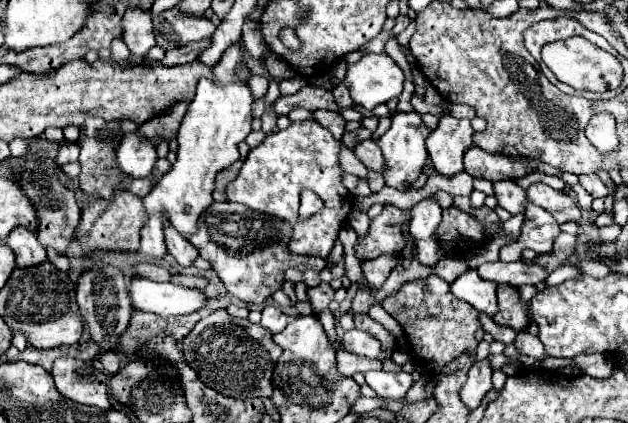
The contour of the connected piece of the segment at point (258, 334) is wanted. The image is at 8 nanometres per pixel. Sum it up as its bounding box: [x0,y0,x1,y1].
[182,309,282,399]

